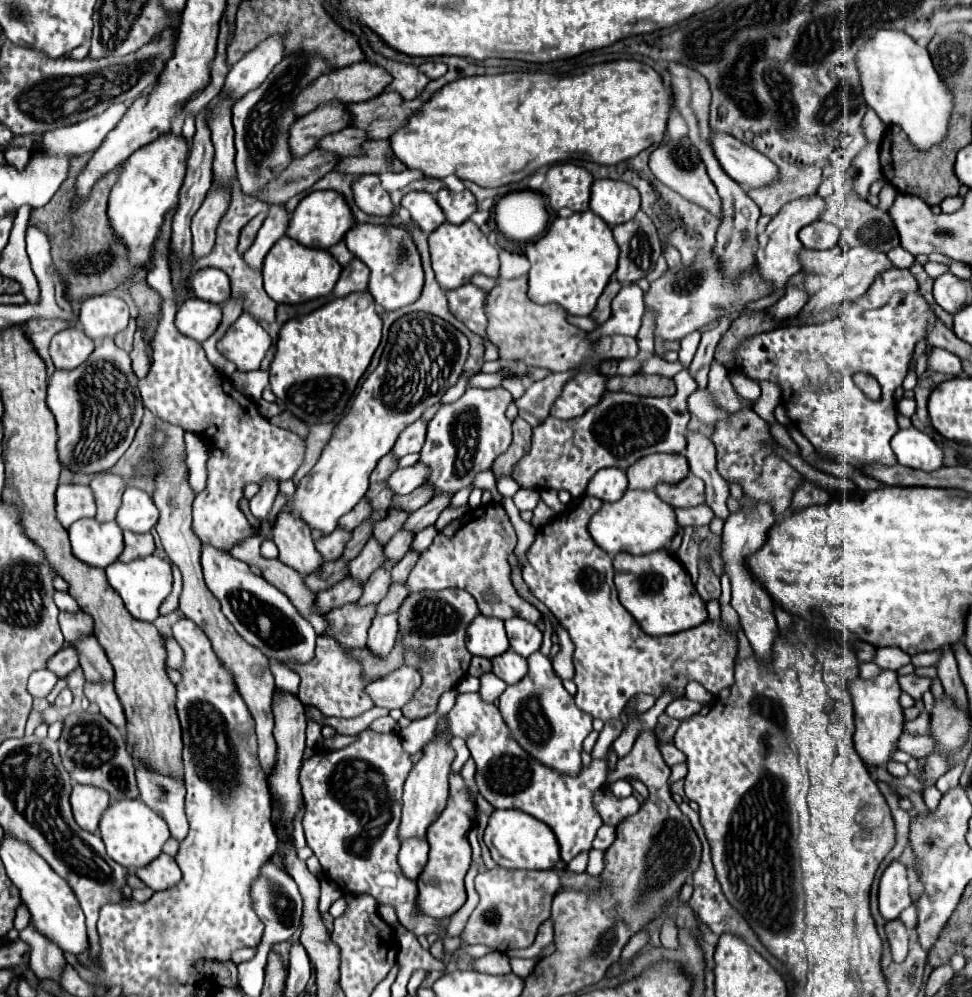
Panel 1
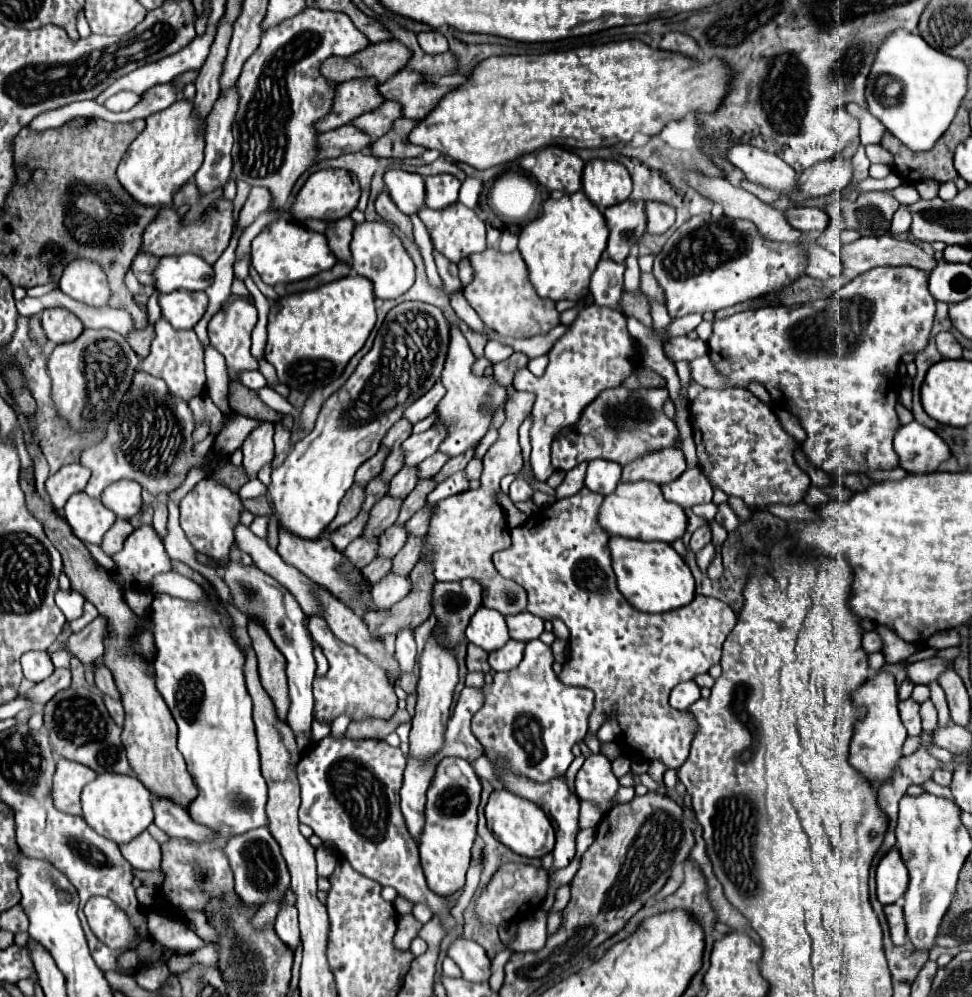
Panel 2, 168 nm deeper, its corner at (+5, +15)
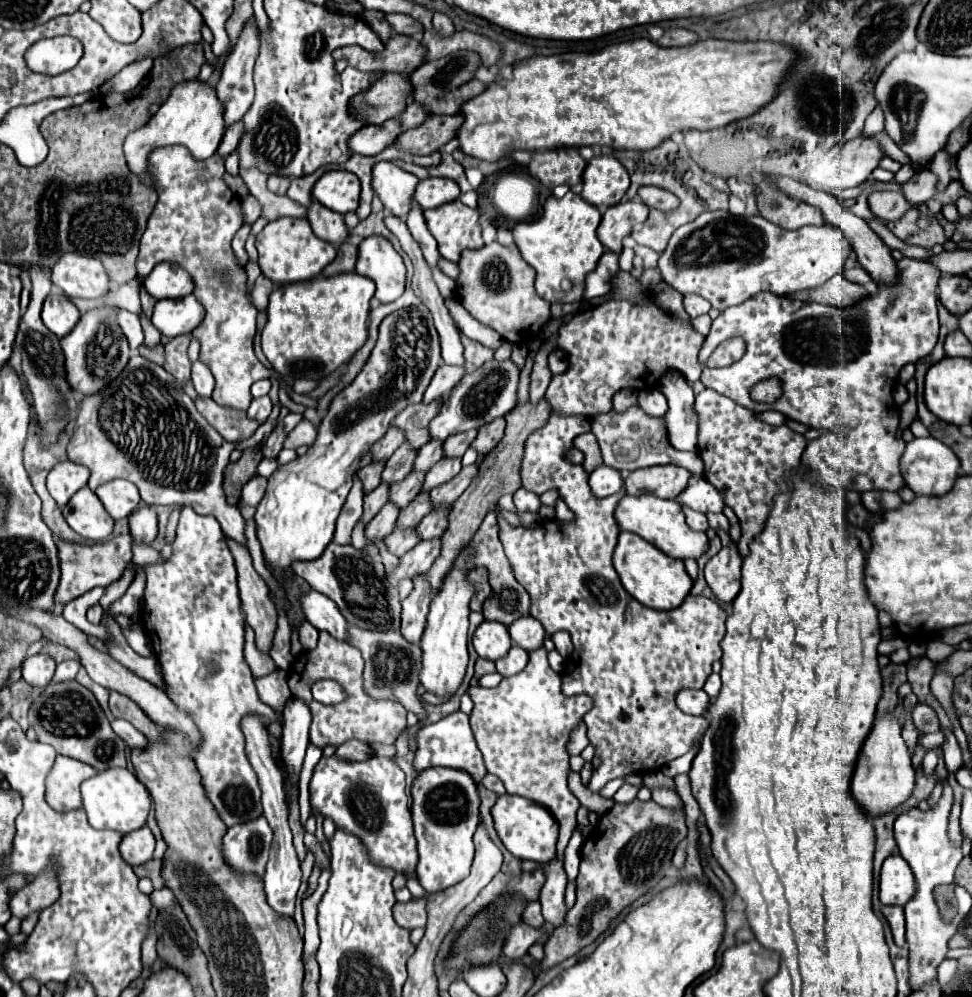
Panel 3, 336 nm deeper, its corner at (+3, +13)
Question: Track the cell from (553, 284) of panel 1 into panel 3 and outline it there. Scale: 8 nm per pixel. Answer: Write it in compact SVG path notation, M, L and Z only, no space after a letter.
M568 191L562 199L558 197L548 197L544 203L544 213L536 221L524 221L518 223L512 233L514 233L514 243L518 245L522 259L534 267L536 271L536 293L546 299L548 303L574 303L582 301L584 293L584 279L586 275L596 267L600 255L604 253L604 245L596 237L596 229L600 225L600 211L592 207L590 203L584 203L580 195Z

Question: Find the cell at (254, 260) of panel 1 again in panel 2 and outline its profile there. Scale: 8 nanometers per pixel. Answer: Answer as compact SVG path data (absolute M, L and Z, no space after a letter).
M304 9L296 17L282 21L282 25L276 25L266 35L262 35L258 49L246 61L246 65L238 77L238 83L236 83L238 93L240 93L240 103L238 103L234 123L232 123L232 133L234 133L232 175L240 181L250 183L250 185L266 187L272 193L272 209L274 211L286 209L296 179L308 167L314 165L316 135L318 135L314 129L314 123L330 111L332 99L334 99L334 83L326 83L326 79L320 75L322 61L326 61L332 55L349 57L365 49L368 45L370 43L354 27L354 23L350 21L350 17L346 13Z

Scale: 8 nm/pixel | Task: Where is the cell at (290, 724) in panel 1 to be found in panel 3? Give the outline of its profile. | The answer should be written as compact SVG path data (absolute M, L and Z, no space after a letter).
M226 537L226 543L236 561L238 587L240 587L240 599L242 599L242 611L246 615L246 623L256 633L256 647L268 653L274 641L276 617L278 617L274 603L268 597L270 589L266 581L254 569L248 549L242 543L228 539L228 537Z

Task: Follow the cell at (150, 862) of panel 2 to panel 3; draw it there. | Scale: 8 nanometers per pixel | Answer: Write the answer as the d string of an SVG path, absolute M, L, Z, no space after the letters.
M144 825L144 827L124 835L122 843L120 843L120 853L130 865L142 865L148 859L152 859L152 853L154 853L152 831Z

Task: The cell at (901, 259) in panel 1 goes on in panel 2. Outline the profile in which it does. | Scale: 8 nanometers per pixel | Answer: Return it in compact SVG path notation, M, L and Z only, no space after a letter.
M900 205L900 209L894 213L890 233L892 233L892 235L902 235L902 233L906 233L908 229L910 229L910 213L908 213L906 205Z

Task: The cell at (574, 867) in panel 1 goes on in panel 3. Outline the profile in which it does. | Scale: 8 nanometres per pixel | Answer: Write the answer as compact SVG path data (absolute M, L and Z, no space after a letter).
M624 783L624 785L616 791L614 801L616 801L616 803L630 803L630 801L636 799L638 789L640 789L640 787L634 787L634 785L630 785L630 783Z

